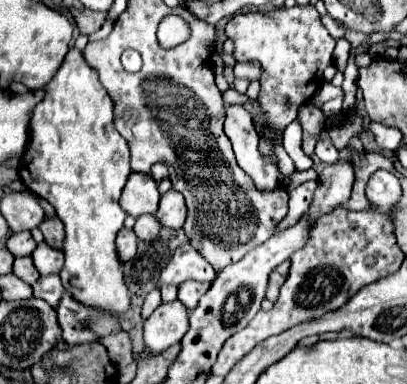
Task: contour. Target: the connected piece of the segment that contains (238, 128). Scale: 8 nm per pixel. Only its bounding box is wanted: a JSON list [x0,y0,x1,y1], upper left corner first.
[225,105,283,189]

